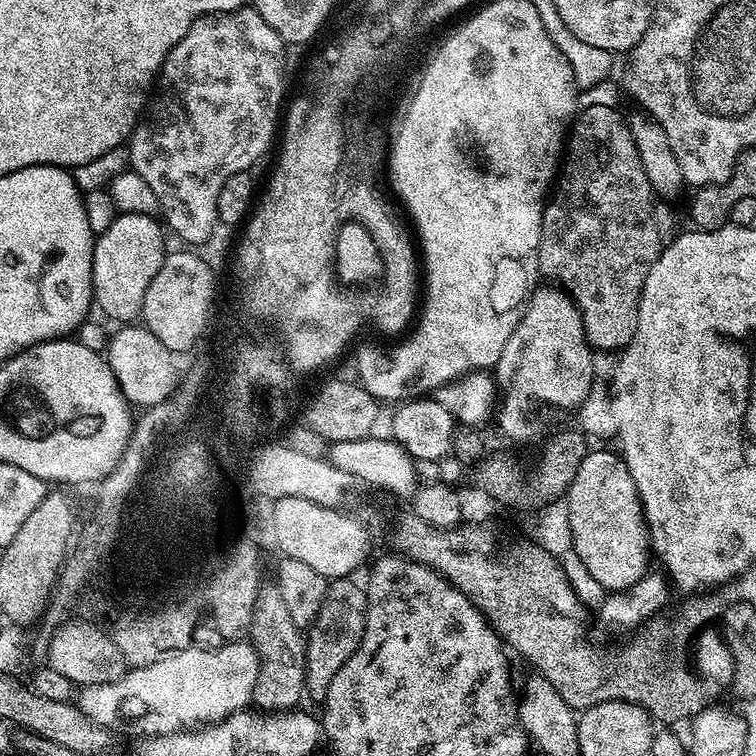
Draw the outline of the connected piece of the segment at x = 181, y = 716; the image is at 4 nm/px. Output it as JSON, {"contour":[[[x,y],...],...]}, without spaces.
{"contour":[[[224,642],[221,648],[207,652],[204,648],[189,646],[166,656],[159,656],[154,662],[142,664],[125,671],[124,676],[114,682],[95,684],[81,691],[78,707],[96,724],[111,728],[117,733],[125,732],[135,738],[150,736],[169,736],[171,732],[182,732],[195,729],[197,726],[217,724],[232,716],[235,712],[243,712],[252,704],[252,691],[258,682],[260,673],[260,655],[251,643]]]}

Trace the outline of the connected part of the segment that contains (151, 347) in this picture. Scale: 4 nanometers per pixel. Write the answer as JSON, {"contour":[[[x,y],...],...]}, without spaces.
{"contour":[[[120,326],[116,333],[109,335],[106,340],[106,363],[108,369],[112,372],[116,379],[116,385],[120,388],[120,393],[124,395],[129,405],[136,404],[154,404],[150,406],[160,406],[165,403],[168,397],[168,384],[172,384],[172,364],[168,364],[170,350],[166,346],[162,346],[162,342],[158,342],[158,338],[154,338],[154,334],[150,334],[150,330],[143,326]]]}

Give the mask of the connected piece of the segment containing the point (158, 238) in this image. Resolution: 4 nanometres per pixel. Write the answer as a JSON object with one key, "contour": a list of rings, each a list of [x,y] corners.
{"contour":[[[121,212],[116,215],[114,222],[110,222],[110,226],[106,226],[104,232],[95,237],[92,245],[92,299],[97,309],[100,307],[112,320],[120,320],[116,322],[132,322],[135,321],[132,319],[140,316],[146,290],[154,274],[158,274],[166,255],[164,236],[165,229],[156,216]]]}

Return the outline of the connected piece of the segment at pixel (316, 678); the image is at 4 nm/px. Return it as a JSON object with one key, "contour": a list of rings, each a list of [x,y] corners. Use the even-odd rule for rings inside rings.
{"contour":[[[344,577],[329,583],[327,597],[305,639],[305,693],[307,699],[316,702],[318,706],[323,705],[334,674],[344,668],[350,655],[361,644],[362,634],[365,633],[367,591],[354,581],[355,579]]]}

